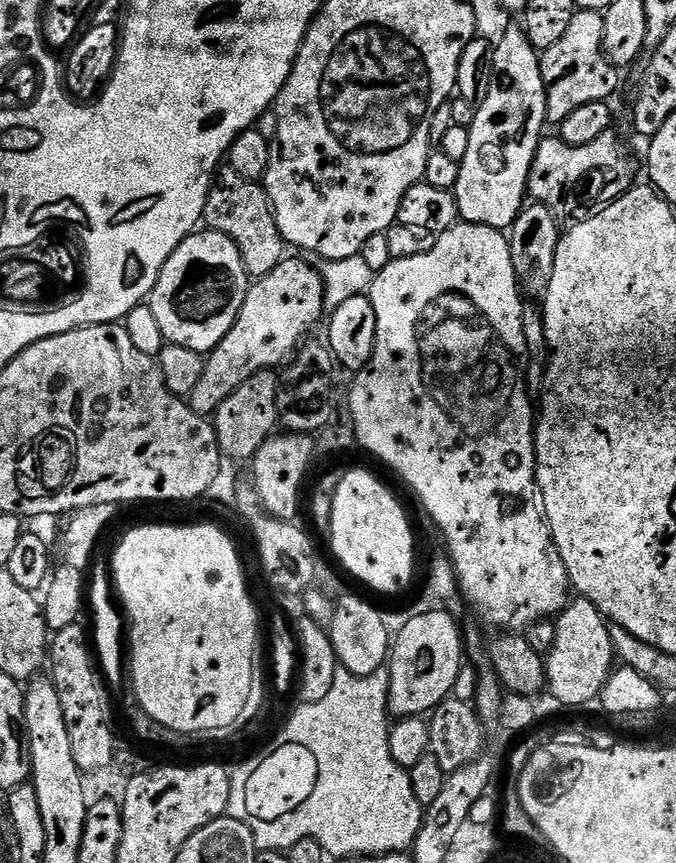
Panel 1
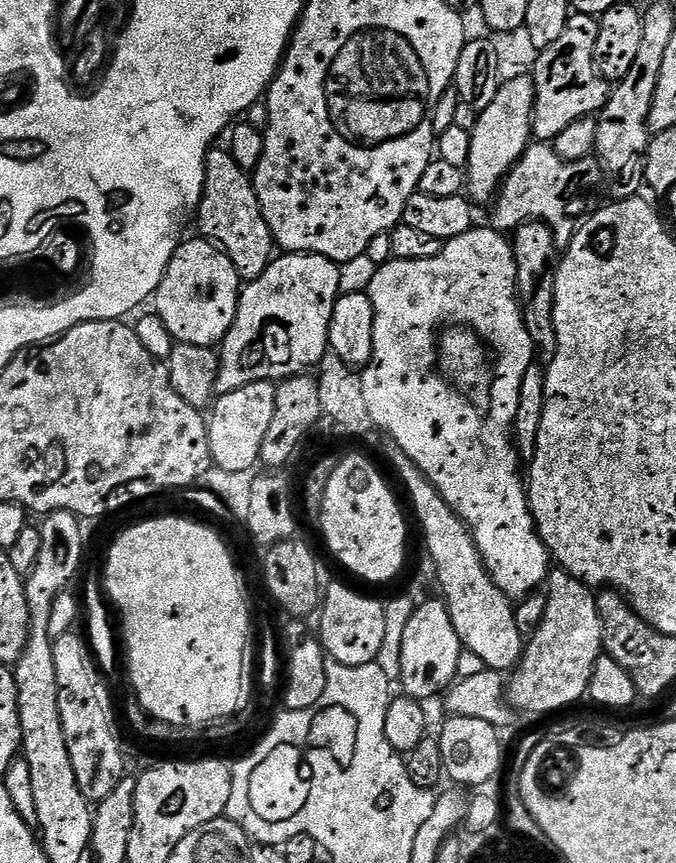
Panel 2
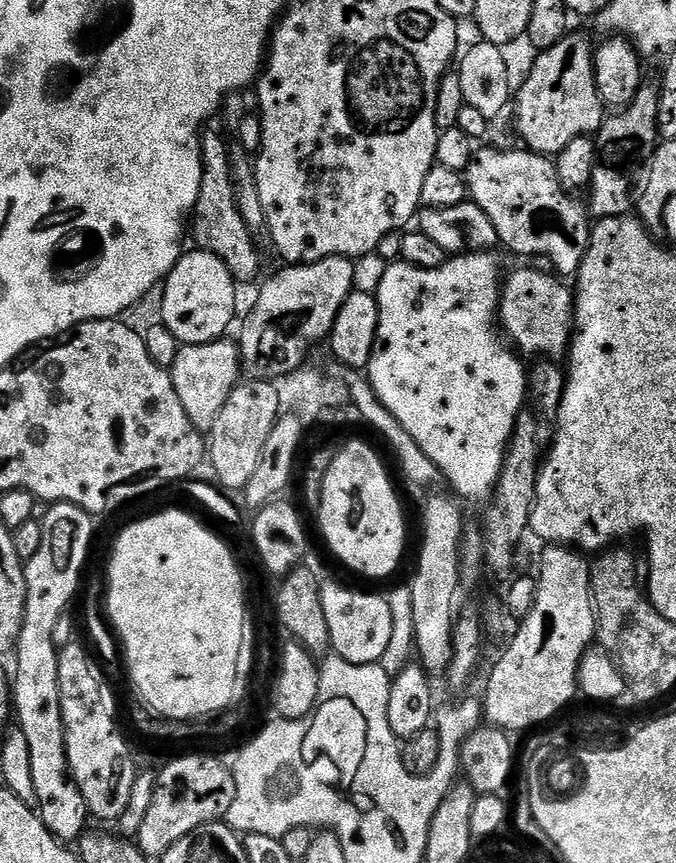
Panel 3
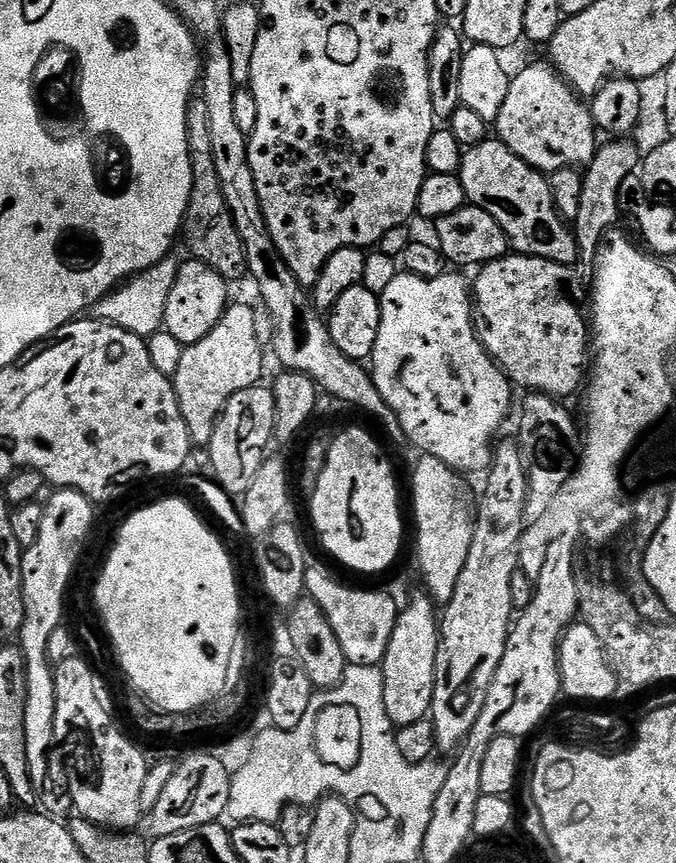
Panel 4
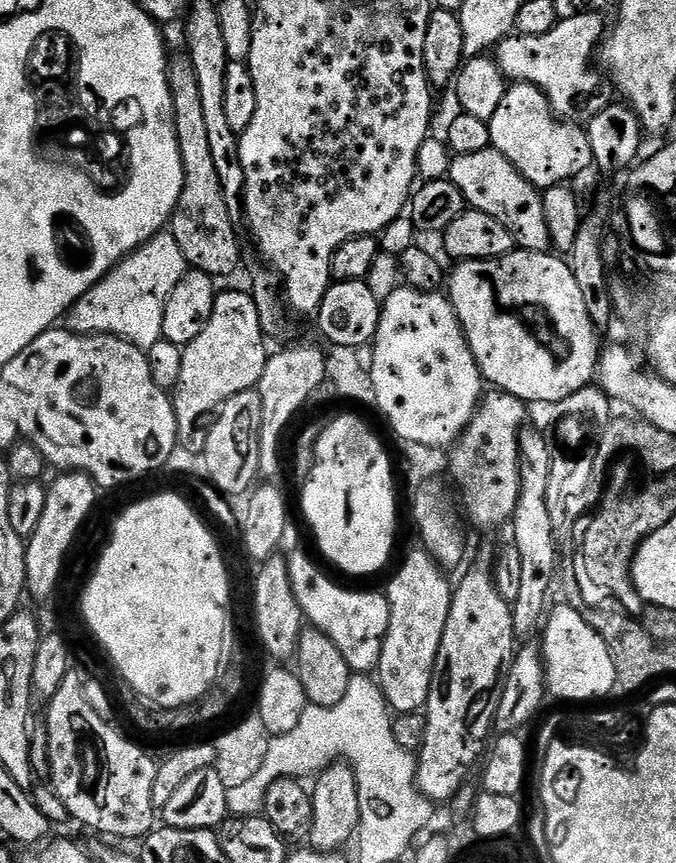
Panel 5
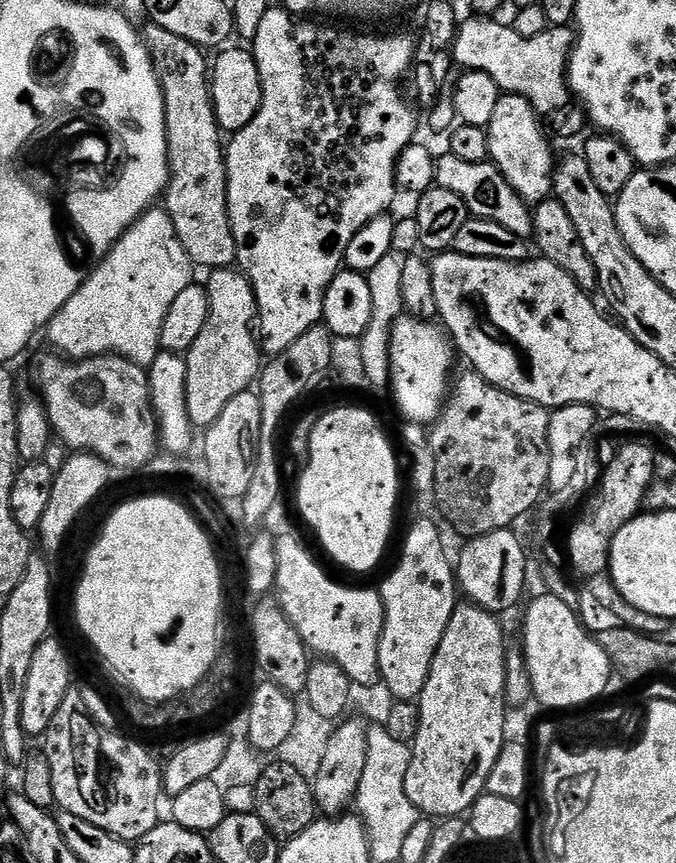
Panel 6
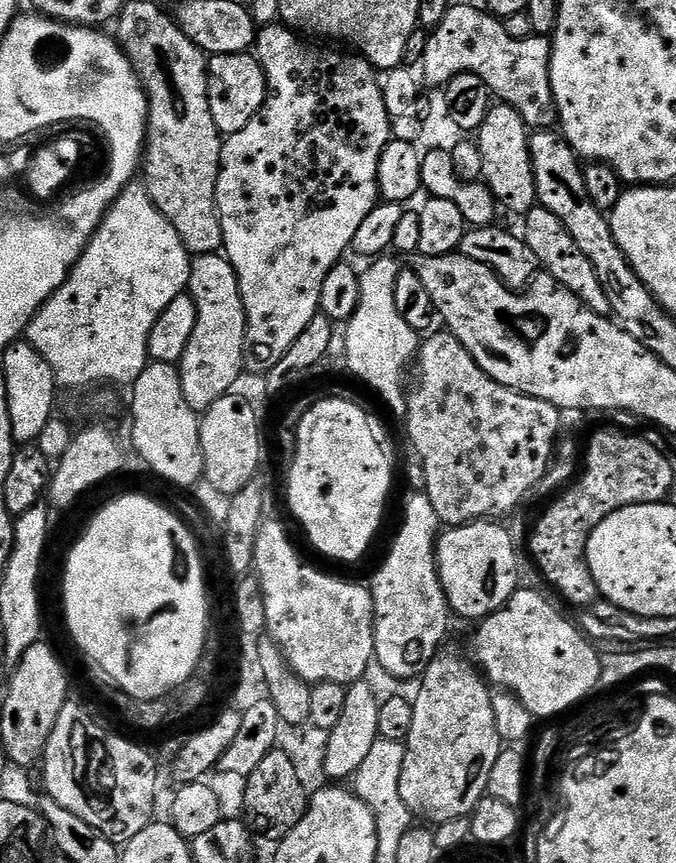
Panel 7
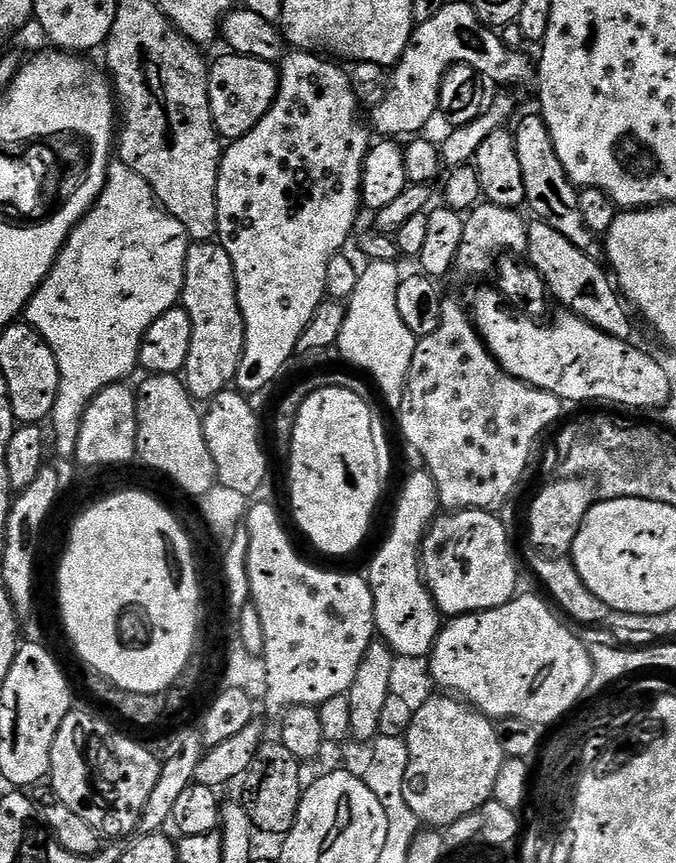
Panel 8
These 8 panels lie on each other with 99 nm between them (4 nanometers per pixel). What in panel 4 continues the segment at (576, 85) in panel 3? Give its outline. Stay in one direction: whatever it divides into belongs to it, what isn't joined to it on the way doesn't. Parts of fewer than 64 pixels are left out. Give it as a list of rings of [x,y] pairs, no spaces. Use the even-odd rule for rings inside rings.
[[[529,63],[517,77],[510,79],[510,90],[506,94],[506,102],[502,102],[502,110],[494,121],[494,132],[504,145],[518,158],[522,158],[532,168],[551,174],[563,168],[579,169],[591,164],[596,157],[598,147],[598,129],[592,121],[592,109],[581,97],[576,95],[564,77],[552,67],[551,63]]]

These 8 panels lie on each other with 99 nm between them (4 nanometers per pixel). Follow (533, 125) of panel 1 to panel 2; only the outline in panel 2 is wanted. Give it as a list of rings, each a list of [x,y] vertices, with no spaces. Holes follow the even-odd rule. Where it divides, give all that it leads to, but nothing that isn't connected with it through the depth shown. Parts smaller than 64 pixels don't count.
[[[531,75],[501,83],[494,102],[476,117],[472,134],[470,158],[466,169],[466,192],[477,205],[484,204],[499,193],[505,176],[527,150],[532,135],[532,111],[536,101],[536,86]]]

